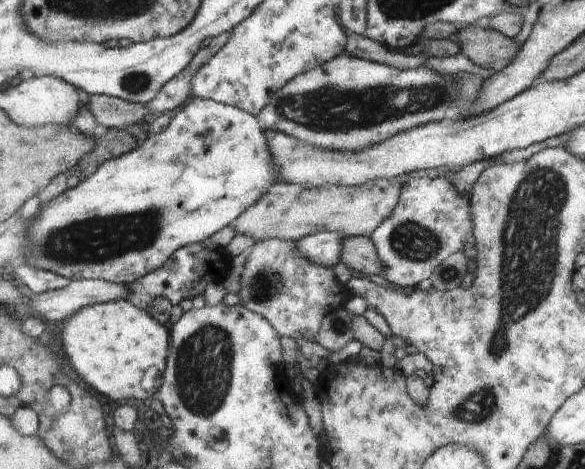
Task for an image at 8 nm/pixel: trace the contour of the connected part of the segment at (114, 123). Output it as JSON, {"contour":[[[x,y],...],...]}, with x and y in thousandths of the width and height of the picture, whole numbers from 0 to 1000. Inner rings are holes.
{"contour":[[[154,203],[150,230],[164,254],[166,267],[185,275],[219,277],[219,271],[246,256],[256,256],[263,243],[253,241],[250,222],[212,215],[212,211],[181,203]]]}

